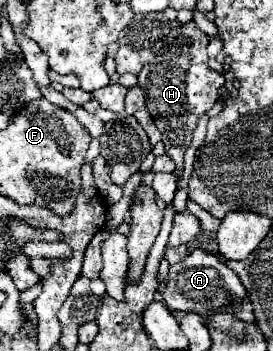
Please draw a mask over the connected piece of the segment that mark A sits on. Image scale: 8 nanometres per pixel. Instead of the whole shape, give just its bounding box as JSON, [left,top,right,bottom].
[162,248,246,316]

